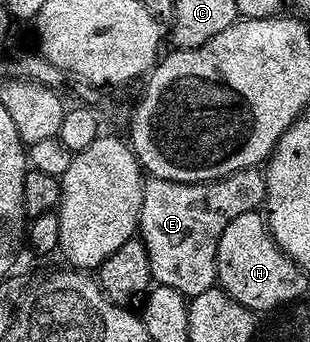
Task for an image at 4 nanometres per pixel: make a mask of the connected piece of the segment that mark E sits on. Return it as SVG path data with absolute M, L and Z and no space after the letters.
M247 167L210 183L149 178L144 184L138 238L150 257L153 280L161 287L178 289L185 297L206 293L206 289L217 286L216 250L222 229L238 213L257 210L267 193L268 180L260 167Z

